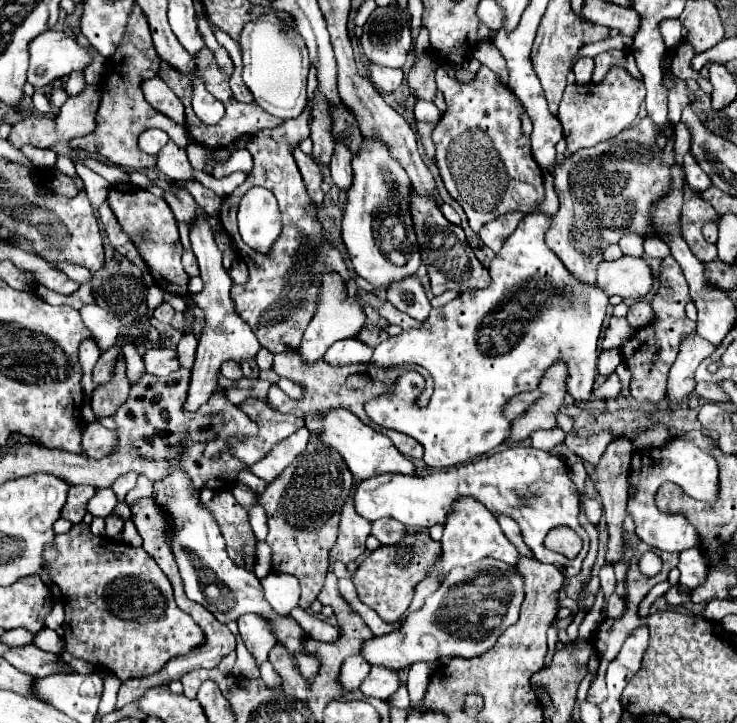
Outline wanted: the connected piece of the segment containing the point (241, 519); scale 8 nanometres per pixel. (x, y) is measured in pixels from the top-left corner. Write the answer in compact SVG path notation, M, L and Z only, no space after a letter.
M217 491L215 497L203 507L207 507L217 519L231 561L247 571L253 571L257 565L257 539L249 525L247 509L235 503L231 491Z

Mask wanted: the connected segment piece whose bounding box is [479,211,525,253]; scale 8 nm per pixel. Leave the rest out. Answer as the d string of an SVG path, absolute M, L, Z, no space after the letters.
M515 211L515 213L507 213L507 215L501 215L499 219L493 219L491 223L487 223L481 231L479 231L479 239L489 247L493 249L495 253L501 251L505 239L517 229L517 223L523 219L523 211Z

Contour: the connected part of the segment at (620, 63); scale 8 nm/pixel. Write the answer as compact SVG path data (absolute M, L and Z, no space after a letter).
M611 49L611 51L599 53L595 59L599 59L599 61L595 61L593 83L601 83L611 67L623 67L623 69L627 69L631 73L631 77L641 79L641 73L639 73L639 69L635 65L631 49Z

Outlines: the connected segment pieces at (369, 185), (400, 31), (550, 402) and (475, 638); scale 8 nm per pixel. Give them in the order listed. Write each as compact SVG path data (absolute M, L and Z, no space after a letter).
M367 139L363 141L359 155L353 157L353 173L355 179L351 189L347 191L347 205L343 211L343 241L347 245L357 275L377 289L387 289L391 287L391 283L399 283L399 279L407 279L407 275L417 275L417 269L421 265L413 221L411 215L407 215L411 181L403 171L403 167L389 157L387 147L383 143L367 141Z
M391 5L377 7L363 25L361 45L369 63L403 67L411 41L407 17Z
M555 361L545 373L539 383L541 397L517 419L511 421L509 437L505 439L505 445L523 441L533 431L539 429L551 429L557 425L557 411L563 405L565 399L565 379L567 379L567 363Z
M483 559L475 565L469 565L465 569L455 569L449 573L445 583L425 599L425 605L403 621L403 625L383 637L375 637L369 641L363 641L361 657L369 661L371 665L383 665L391 669L403 669L413 665L415 661L437 661L439 657L475 657L489 651L489 647L495 645L499 635L519 619L519 607L523 603L523 575L495 559Z

